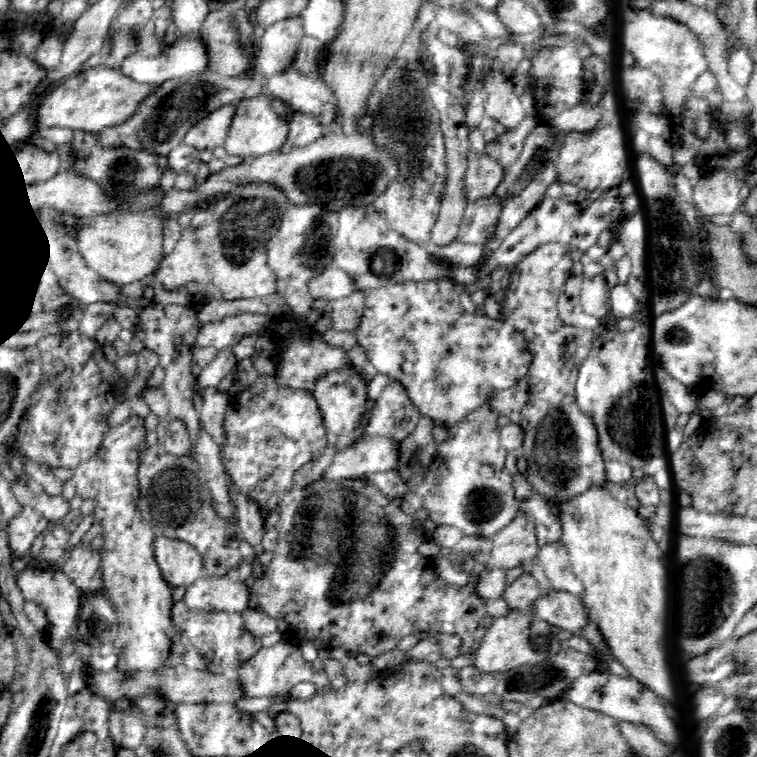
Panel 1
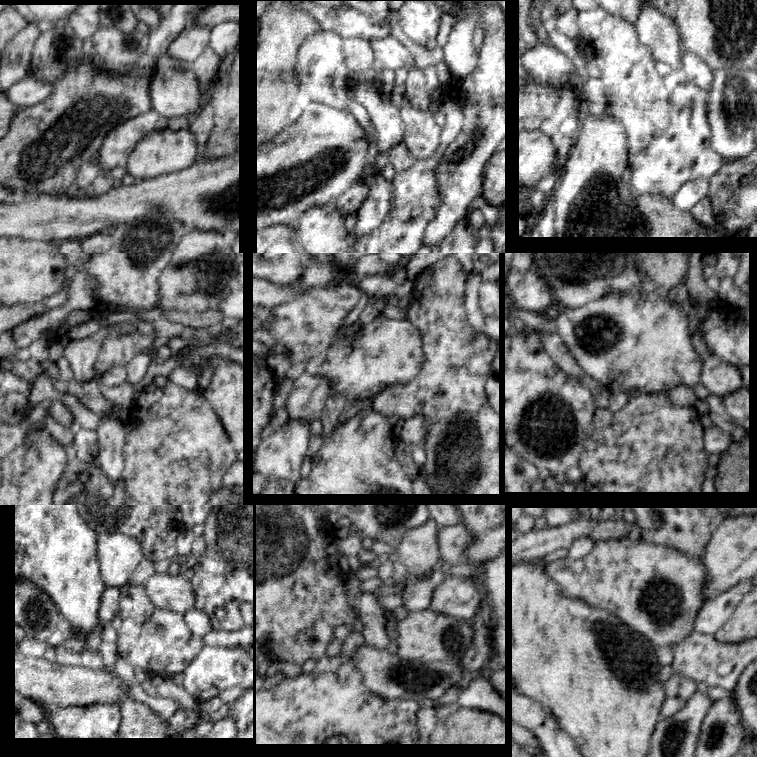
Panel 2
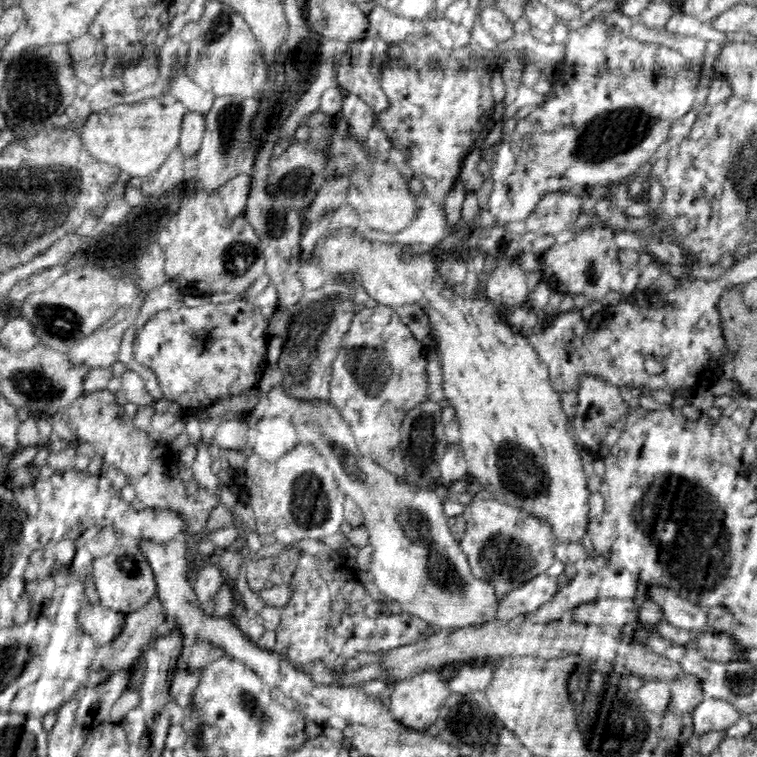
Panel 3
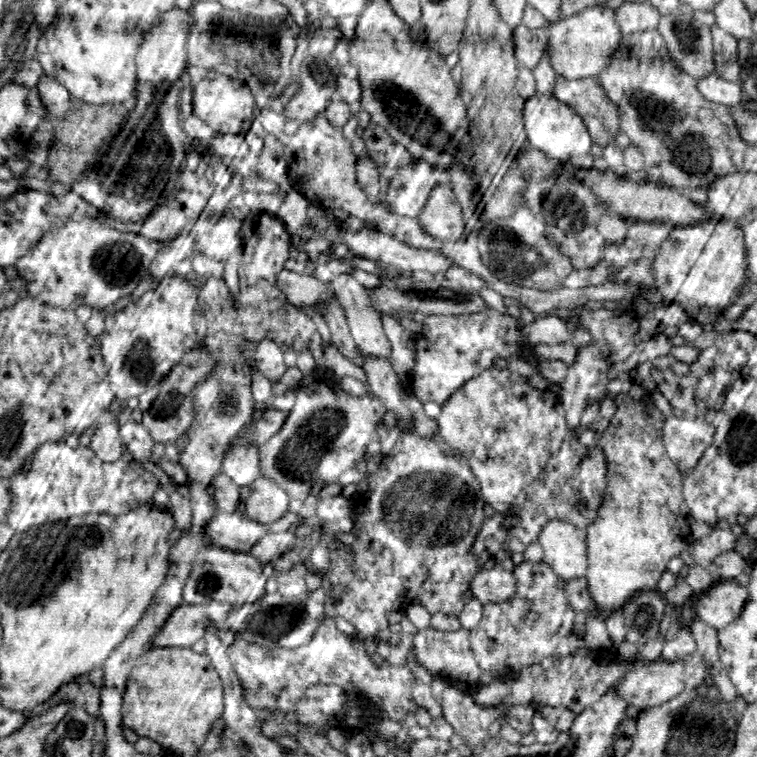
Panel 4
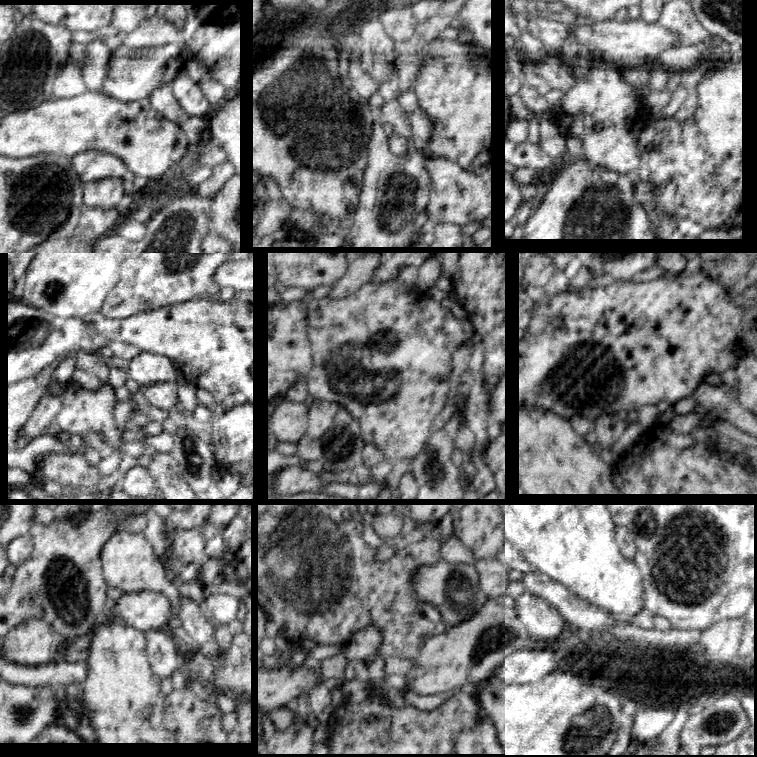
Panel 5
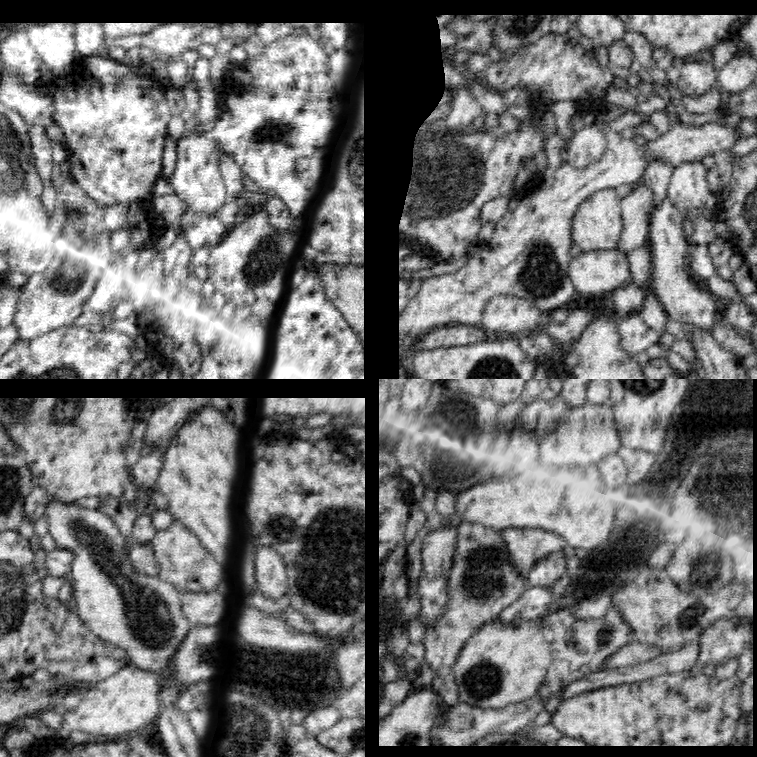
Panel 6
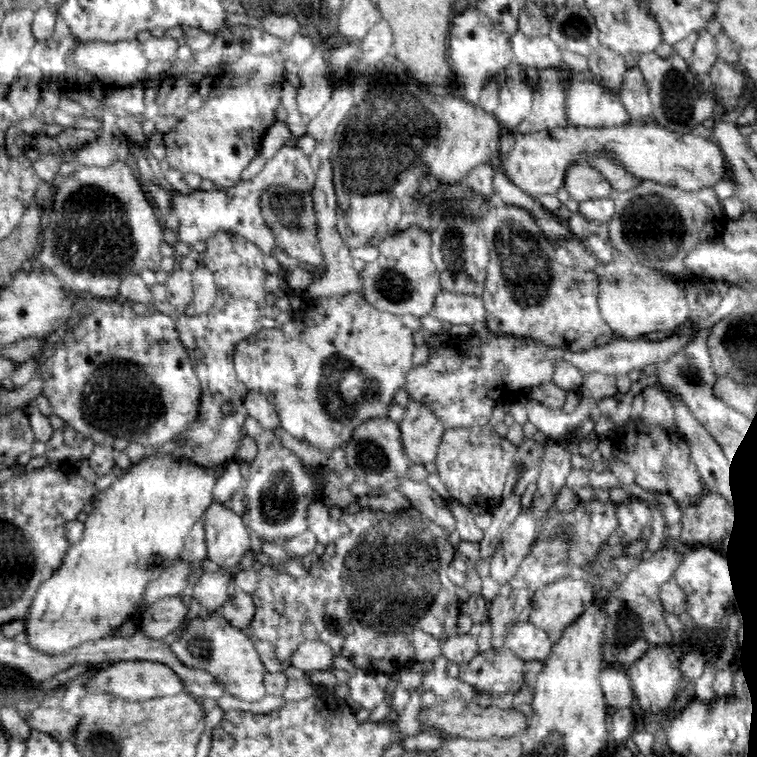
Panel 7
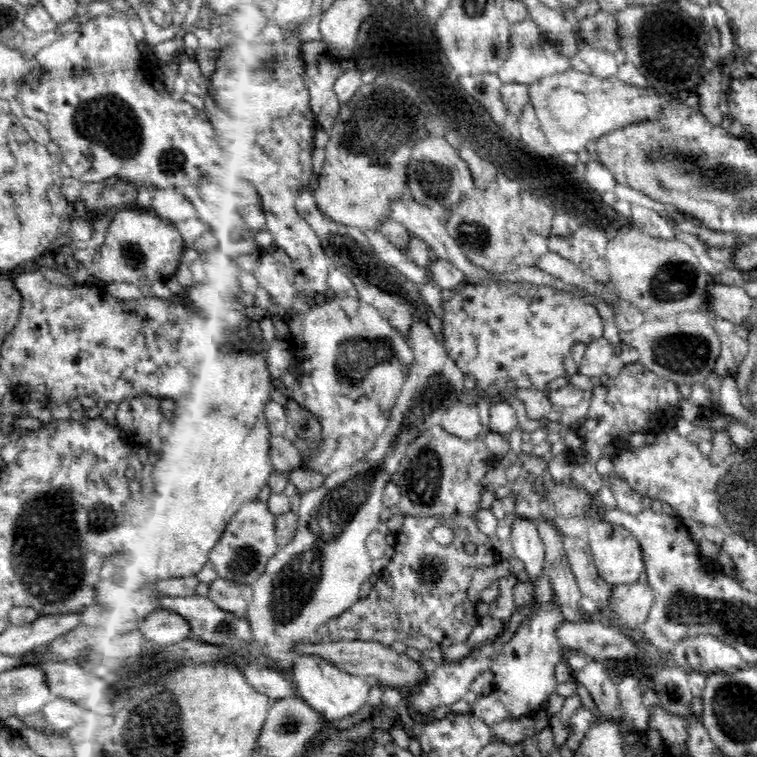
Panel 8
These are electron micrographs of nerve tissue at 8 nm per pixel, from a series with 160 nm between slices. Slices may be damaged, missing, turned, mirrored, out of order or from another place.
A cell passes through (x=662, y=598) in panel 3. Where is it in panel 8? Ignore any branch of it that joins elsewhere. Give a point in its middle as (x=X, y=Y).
(x=14, y=640)

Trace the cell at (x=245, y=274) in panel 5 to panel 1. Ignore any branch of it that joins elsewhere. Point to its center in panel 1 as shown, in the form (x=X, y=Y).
(x=334, y=284)

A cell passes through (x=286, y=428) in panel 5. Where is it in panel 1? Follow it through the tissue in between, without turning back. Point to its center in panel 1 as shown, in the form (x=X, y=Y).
(x=341, y=393)

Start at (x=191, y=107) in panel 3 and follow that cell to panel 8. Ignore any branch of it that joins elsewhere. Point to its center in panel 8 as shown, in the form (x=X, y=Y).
(x=530, y=57)

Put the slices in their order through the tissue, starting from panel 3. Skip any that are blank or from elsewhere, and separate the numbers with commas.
3, 8, 6, 5, 7, 1, 2, 4

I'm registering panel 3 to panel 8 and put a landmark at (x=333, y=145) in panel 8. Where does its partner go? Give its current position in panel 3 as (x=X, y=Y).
(x=379, y=149)

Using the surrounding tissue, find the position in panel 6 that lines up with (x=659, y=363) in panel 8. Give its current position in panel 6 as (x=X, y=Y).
(x=530, y=35)

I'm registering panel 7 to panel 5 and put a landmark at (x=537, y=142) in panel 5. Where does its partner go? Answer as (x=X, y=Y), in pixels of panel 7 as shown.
(x=159, y=165)

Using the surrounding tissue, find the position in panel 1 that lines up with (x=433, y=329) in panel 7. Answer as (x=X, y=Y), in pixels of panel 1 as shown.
(x=332, y=306)

